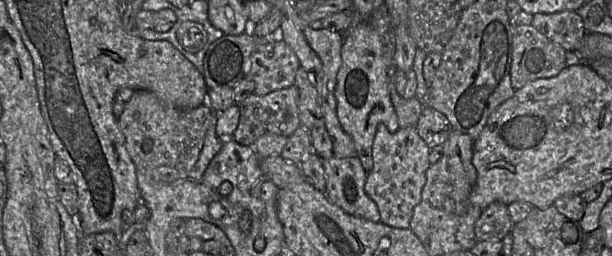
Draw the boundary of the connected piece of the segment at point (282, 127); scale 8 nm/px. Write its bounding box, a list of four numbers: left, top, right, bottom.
[232,86,300,146]

